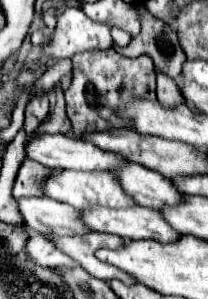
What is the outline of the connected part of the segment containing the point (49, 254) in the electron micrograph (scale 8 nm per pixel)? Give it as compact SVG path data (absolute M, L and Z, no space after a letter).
M35 234L27 240L25 254L29 254L29 260L39 266L77 266L77 262L73 262L67 254L59 252L43 234Z

